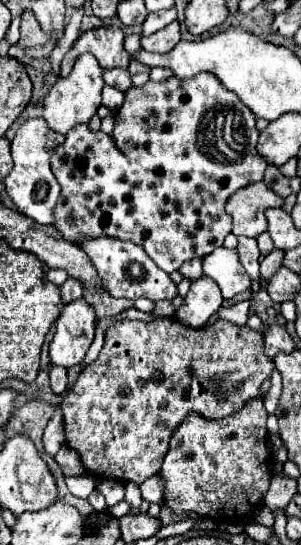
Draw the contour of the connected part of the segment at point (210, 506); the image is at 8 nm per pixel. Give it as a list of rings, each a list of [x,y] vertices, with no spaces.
[[[271,381],[261,385],[261,395],[247,401],[243,409],[223,417],[219,421],[207,421],[197,413],[191,413],[179,429],[171,435],[169,451],[159,469],[163,481],[163,505],[175,515],[197,513],[215,521],[233,521],[239,515],[251,513],[269,487],[269,463],[267,453],[267,411],[263,399],[271,389]]]

